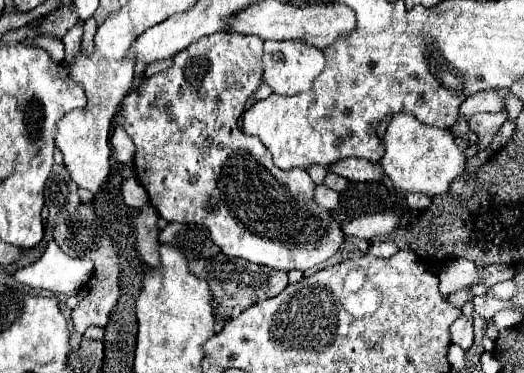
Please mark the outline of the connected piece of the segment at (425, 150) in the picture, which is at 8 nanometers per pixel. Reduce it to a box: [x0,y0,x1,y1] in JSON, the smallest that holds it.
[380,112,466,196]

